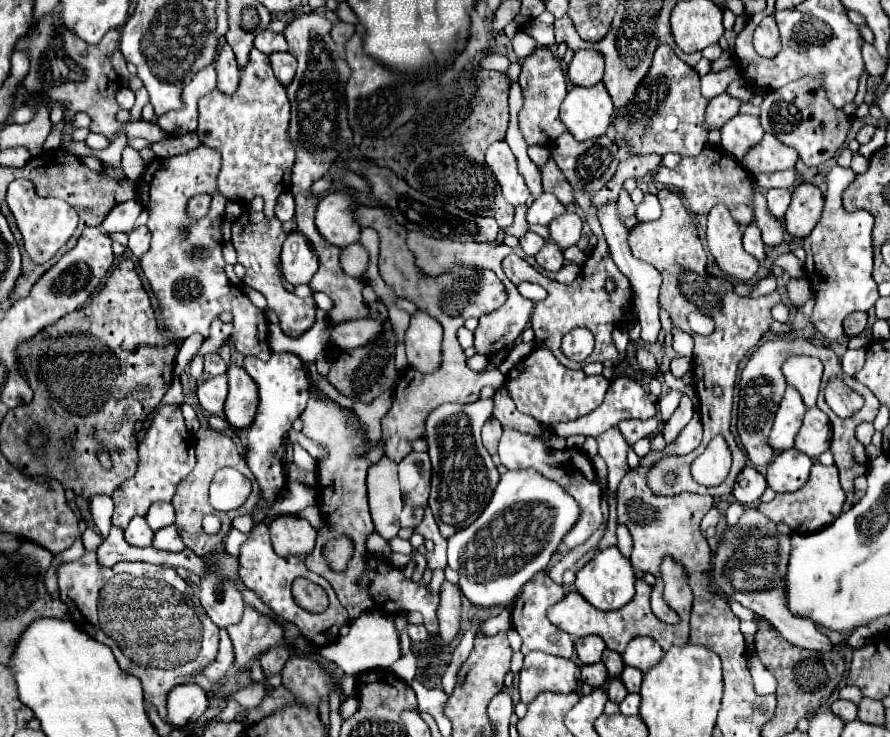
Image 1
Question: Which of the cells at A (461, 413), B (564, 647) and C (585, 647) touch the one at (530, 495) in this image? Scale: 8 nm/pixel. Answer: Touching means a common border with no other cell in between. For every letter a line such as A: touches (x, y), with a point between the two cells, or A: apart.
A: touches (481, 512)
B: touches (533, 577)
C: apart

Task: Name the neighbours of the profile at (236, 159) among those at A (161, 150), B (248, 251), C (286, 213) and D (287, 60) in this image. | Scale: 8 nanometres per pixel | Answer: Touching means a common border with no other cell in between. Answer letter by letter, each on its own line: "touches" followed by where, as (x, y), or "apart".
A: touches (198, 137)
B: touches (267, 216)
C: touches (276, 201)
D: touches (274, 73)

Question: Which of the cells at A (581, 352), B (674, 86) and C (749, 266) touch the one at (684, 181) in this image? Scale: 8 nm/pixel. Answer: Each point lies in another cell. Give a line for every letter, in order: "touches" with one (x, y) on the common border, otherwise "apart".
A: apart
B: touches (695, 155)
C: touches (729, 211)

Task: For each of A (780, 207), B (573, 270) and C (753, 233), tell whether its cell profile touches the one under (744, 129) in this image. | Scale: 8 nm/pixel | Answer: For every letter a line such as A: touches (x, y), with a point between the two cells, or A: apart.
A: apart
B: apart
C: apart

